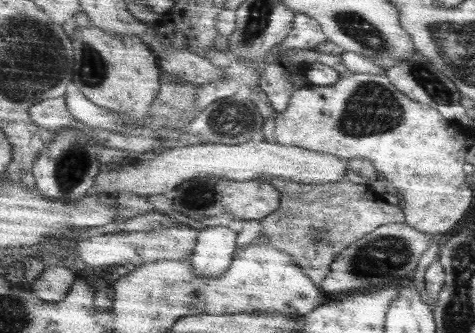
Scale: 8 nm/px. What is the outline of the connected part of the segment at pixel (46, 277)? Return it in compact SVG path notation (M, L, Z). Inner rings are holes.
M55 262L55 264L47 264L45 270L35 278L35 282L29 288L33 294L37 294L47 302L59 302L67 298L67 294L71 292L77 280L79 276L75 276L73 268L69 270L63 268L63 264Z

